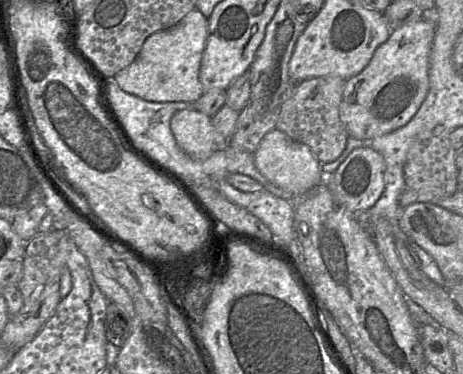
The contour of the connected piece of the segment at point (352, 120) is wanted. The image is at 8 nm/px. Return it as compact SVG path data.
M423 18L392 30L388 40L375 50L368 65L345 81L339 116L348 136L373 139L411 120L428 93L429 57L435 32L436 24Z

